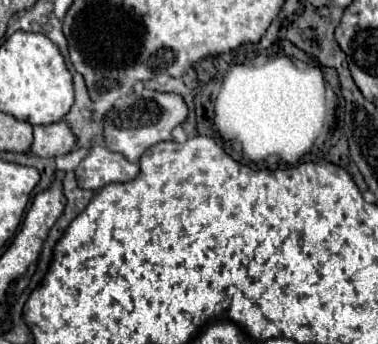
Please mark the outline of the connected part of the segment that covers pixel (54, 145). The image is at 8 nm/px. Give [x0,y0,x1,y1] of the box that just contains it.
[31,121,77,157]

